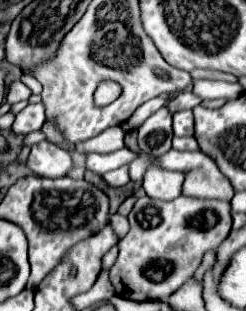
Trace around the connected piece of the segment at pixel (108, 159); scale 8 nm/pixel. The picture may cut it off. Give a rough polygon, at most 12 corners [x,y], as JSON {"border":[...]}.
{"border":[[89,152],[85,166],[95,174],[129,164],[135,152],[113,154]]}

